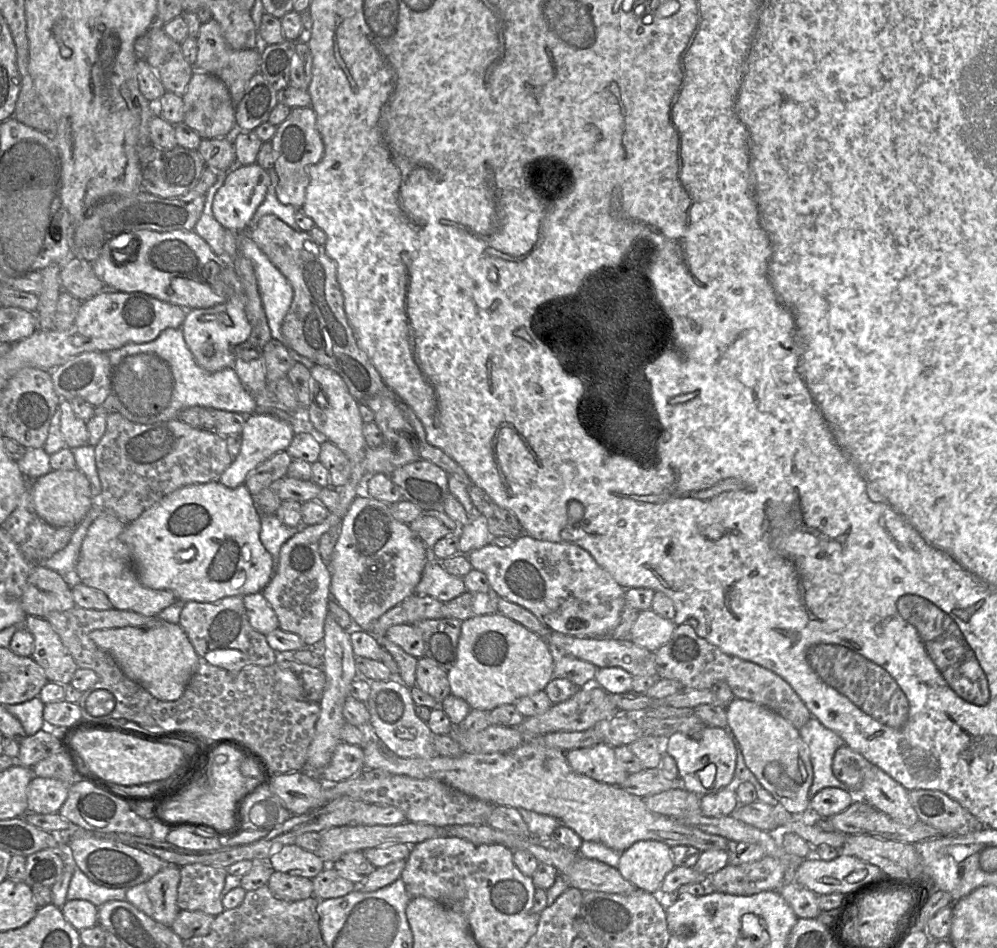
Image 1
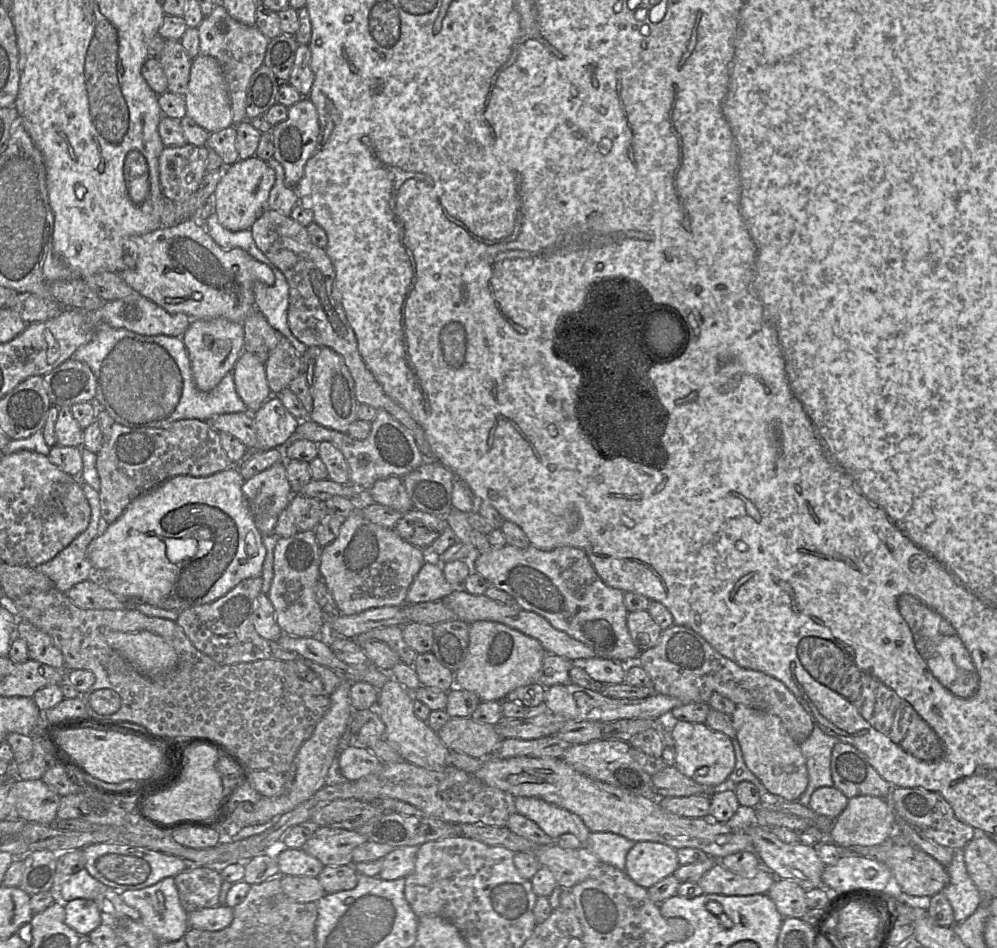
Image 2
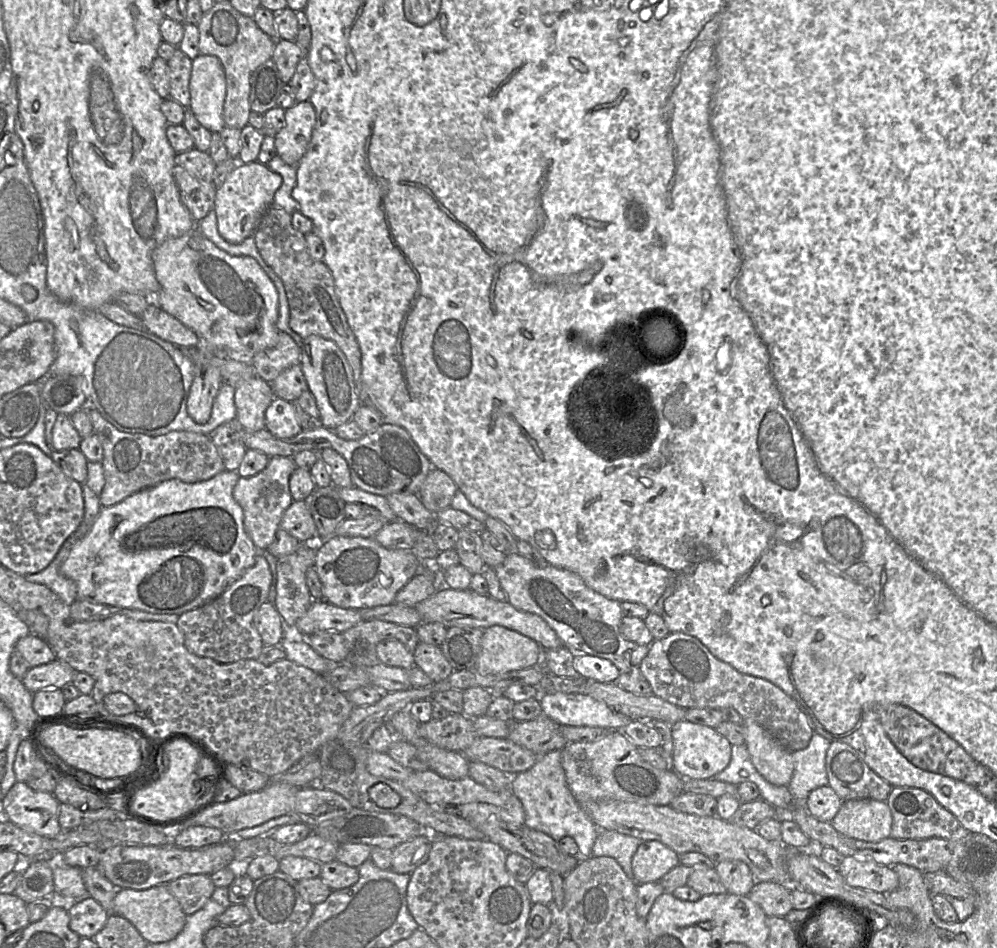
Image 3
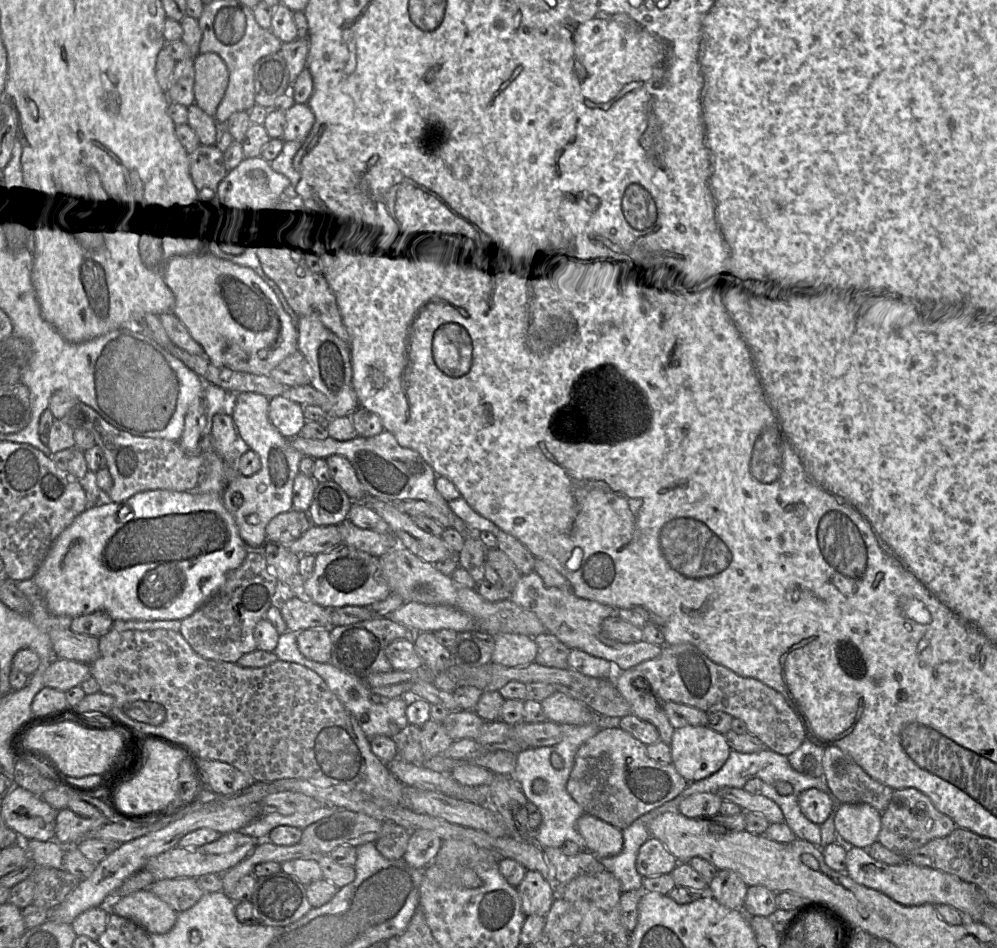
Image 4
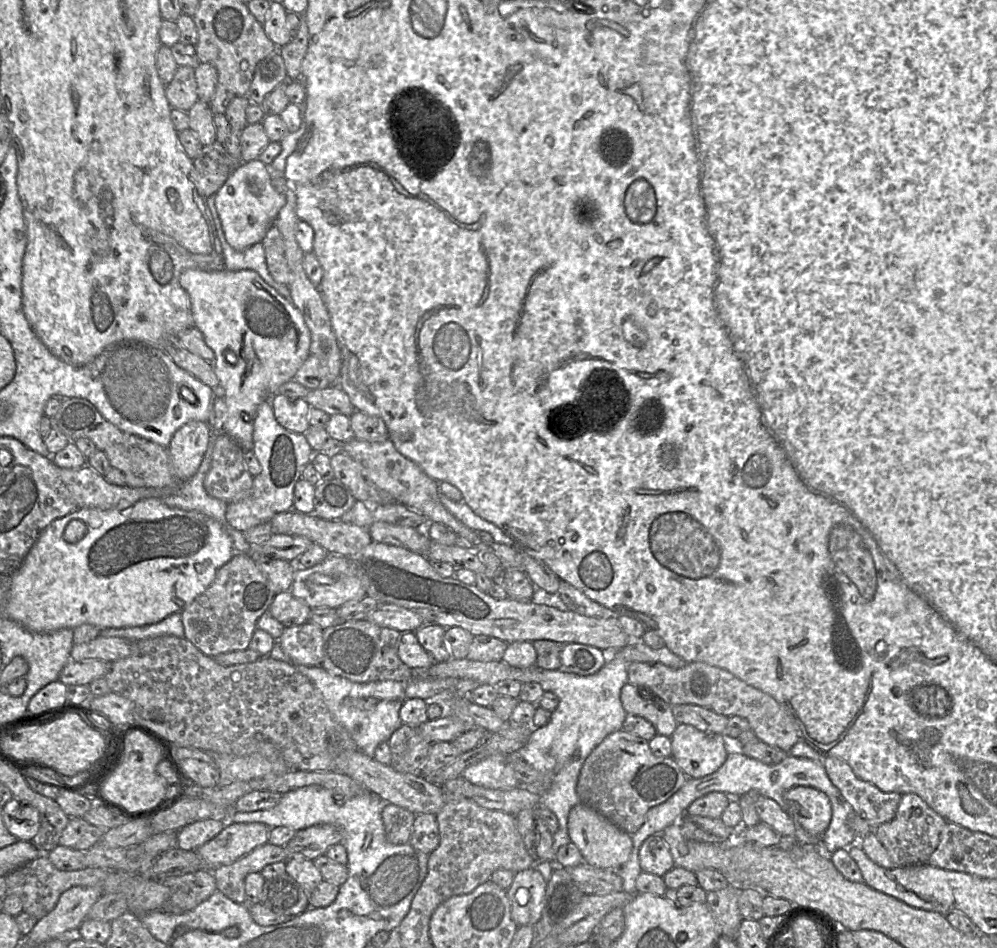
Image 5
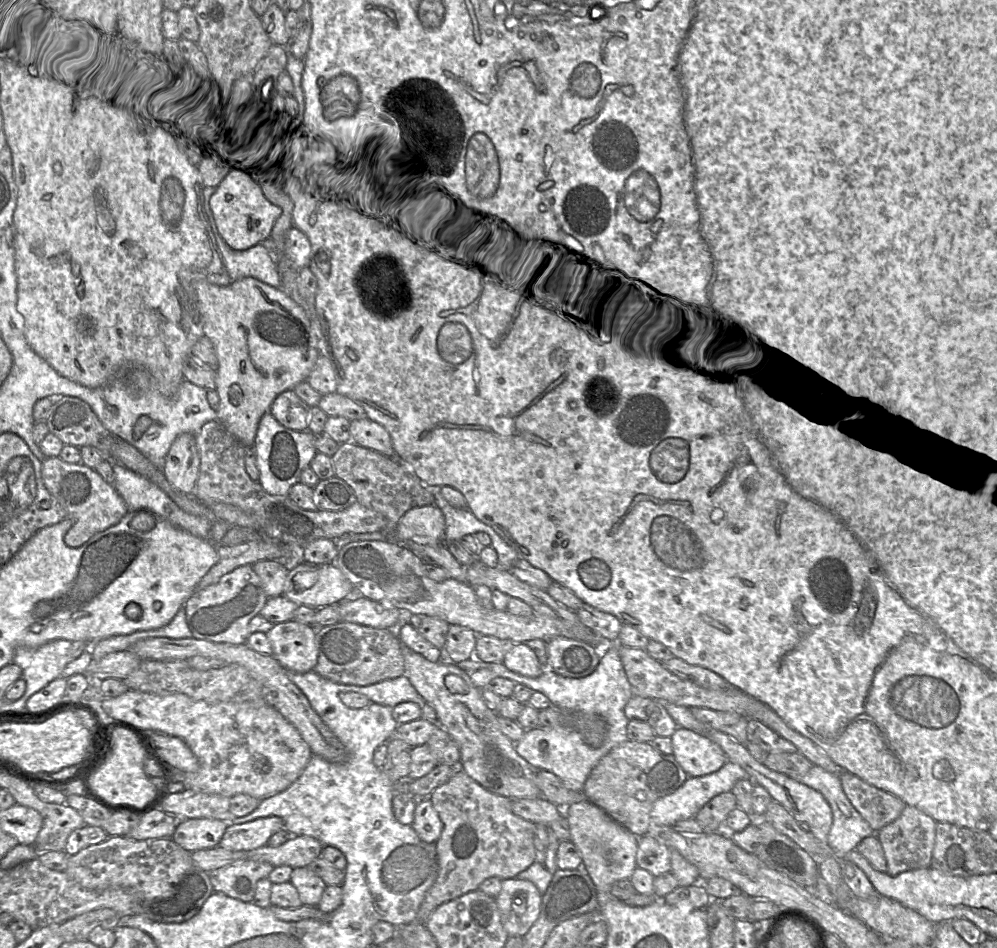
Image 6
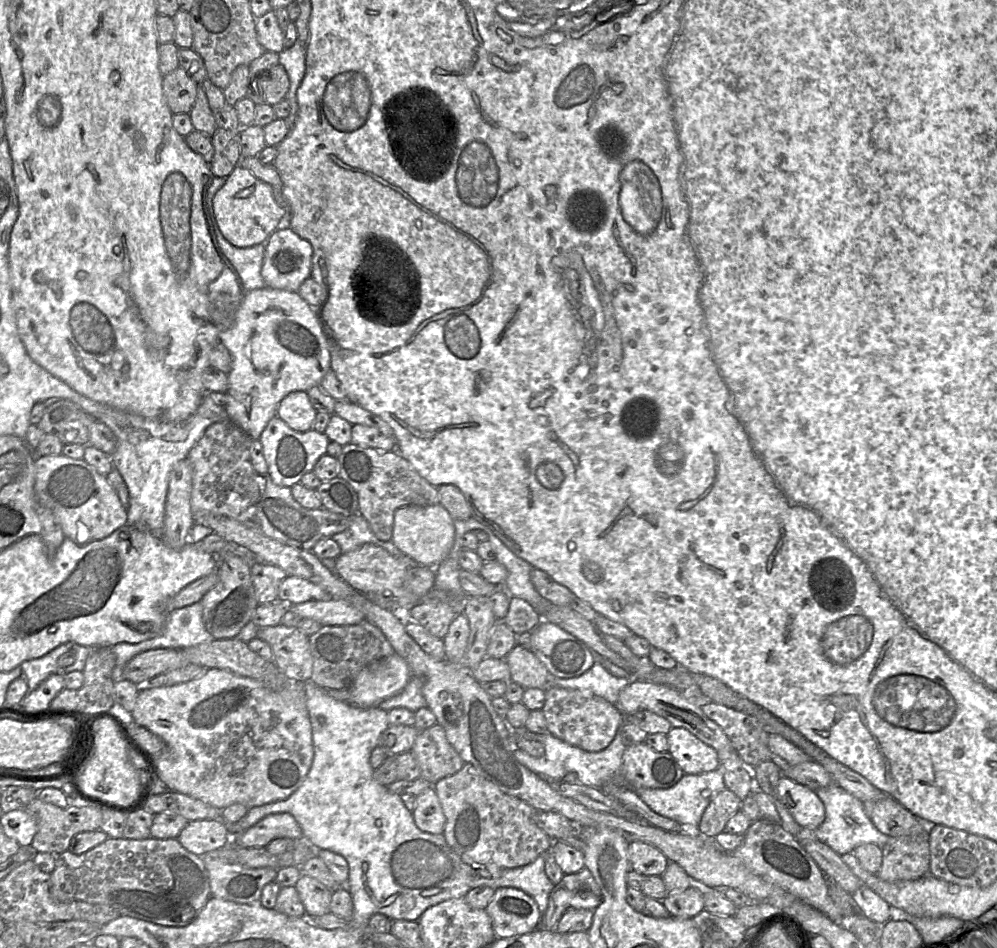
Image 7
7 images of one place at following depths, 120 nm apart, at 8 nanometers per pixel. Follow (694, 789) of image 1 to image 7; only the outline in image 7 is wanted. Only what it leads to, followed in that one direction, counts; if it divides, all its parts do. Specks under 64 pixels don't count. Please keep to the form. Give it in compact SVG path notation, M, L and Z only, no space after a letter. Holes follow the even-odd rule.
M672 727L667 734L669 752L685 774L703 774L721 765L718 752L682 727Z

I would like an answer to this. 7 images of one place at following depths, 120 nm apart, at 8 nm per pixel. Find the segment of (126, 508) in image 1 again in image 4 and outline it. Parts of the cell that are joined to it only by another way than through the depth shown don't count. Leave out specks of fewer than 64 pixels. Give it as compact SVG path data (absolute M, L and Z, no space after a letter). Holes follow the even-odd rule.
M77 401L62 419L73 429L84 429L92 433L95 444L104 453L106 467L113 480L107 494L109 500L114 503L125 501L139 492L154 489L193 491L205 477L202 453L189 455L181 448L178 441L139 437L119 430L83 402Z

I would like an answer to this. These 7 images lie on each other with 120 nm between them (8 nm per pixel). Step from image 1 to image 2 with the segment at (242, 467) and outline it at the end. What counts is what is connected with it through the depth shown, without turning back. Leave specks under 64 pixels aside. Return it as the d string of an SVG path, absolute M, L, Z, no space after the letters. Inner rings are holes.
M272 395L260 408L257 412L252 415L253 422L256 428L257 433L257 444L255 450L250 451L267 451L274 448L281 448L285 445L288 439L298 428L300 421L298 421L283 405L283 403L278 399L277 396Z

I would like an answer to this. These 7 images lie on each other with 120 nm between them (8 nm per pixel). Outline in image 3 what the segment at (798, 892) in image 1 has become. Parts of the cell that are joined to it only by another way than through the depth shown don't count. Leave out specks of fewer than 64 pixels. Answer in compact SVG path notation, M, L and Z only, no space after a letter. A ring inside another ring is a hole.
M765 881L756 882L747 896L761 907L768 917L784 917L793 909L791 893L792 885Z

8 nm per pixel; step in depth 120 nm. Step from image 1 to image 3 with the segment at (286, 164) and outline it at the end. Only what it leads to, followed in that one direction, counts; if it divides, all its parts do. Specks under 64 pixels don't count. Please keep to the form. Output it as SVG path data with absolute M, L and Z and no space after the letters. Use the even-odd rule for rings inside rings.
M309 100L285 110L285 126L275 135L276 154L288 165L296 166L305 154L315 126L316 114Z

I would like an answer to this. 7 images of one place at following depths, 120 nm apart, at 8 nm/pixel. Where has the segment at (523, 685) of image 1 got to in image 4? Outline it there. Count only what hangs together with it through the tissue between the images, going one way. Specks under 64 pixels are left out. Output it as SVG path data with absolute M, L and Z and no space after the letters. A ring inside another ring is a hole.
M513 633L494 636L495 648L491 661L507 667L516 667L533 662L537 655L534 638Z

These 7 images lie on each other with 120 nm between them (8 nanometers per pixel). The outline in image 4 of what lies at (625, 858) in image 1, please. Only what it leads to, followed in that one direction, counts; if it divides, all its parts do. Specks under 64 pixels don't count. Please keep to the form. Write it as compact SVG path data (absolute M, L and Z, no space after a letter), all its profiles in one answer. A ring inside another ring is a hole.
M655 837L640 847L636 859L637 872L643 878L670 874L678 864L676 857Z

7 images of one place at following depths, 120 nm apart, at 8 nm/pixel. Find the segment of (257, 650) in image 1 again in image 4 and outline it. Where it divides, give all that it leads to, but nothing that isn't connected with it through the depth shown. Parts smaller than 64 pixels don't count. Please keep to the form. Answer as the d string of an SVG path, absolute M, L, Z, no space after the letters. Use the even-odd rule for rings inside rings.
M248 549L243 563L227 574L221 589L193 614L181 620L179 632L203 658L236 663L241 656L257 649L254 630L272 605L277 581L262 554L256 549Z

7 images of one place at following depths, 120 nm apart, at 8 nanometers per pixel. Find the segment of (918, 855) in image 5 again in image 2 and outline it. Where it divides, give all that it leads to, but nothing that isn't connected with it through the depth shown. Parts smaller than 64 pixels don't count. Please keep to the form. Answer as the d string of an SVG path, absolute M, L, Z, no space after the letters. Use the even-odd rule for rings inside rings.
M892 787L888 800L896 815L910 823L924 836L942 846L953 850L963 849L976 836L976 829L961 822L956 817L951 805L938 792L929 791L922 787Z

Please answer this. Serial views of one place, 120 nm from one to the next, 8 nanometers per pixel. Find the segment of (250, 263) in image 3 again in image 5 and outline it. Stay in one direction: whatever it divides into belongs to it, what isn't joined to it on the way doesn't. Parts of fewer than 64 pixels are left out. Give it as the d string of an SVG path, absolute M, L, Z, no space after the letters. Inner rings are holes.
M185 270L179 278L188 293L194 326L200 330L204 341L214 352L212 364L219 385L224 390L227 407L225 418L219 422L220 430L235 440L244 450L253 450L254 420L258 407L277 394L279 387L293 379L310 355L311 334L301 312L267 284L253 270Z

